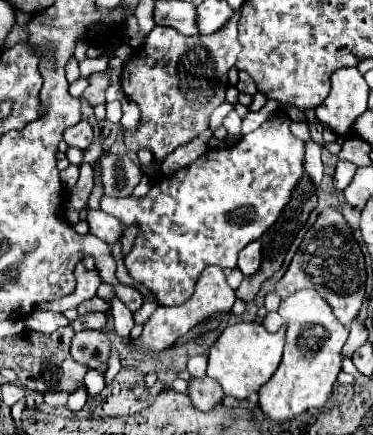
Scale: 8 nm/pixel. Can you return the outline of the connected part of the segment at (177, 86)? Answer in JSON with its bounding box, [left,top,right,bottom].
[122,18,240,164]

